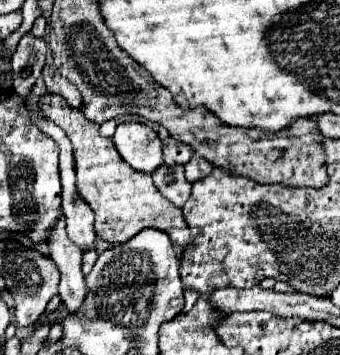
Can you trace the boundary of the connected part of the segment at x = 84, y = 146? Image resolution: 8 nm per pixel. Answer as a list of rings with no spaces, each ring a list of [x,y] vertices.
[[[44,94],[40,96],[38,108],[42,110],[42,116],[58,124],[66,136],[70,138],[74,146],[74,162],[76,162],[76,188],[82,200],[88,202],[88,206],[96,214],[96,234],[110,244],[122,244],[130,240],[134,234],[138,234],[144,228],[158,228],[164,230],[170,240],[184,248],[190,244],[190,230],[184,222],[182,210],[170,204],[158,188],[154,188],[152,176],[144,172],[136,172],[130,168],[118,154],[112,142],[108,138],[100,136],[98,124],[86,120],[82,110],[72,108],[66,104],[66,100],[58,94]]]

